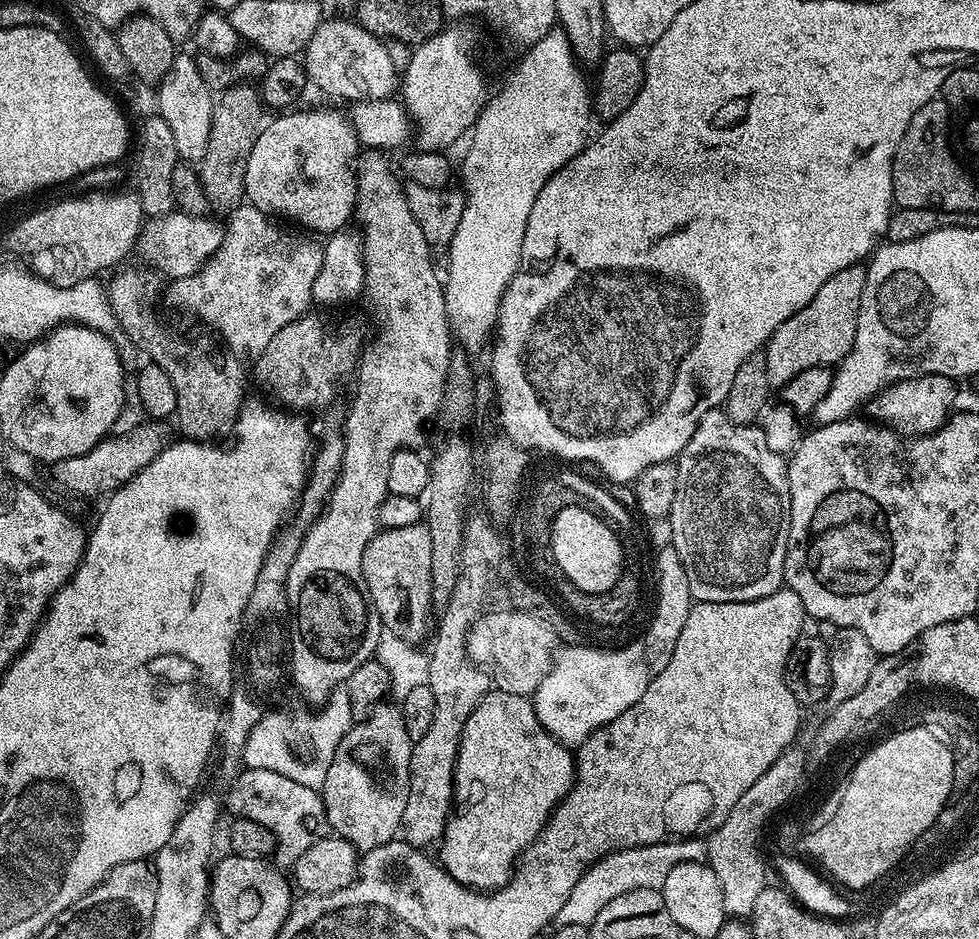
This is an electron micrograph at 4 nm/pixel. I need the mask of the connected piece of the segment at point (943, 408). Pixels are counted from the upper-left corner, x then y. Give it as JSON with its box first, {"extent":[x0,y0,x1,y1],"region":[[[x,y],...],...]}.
{"extent":[867,376,957,437],"region":[[[919,376],[913,380],[900,380],[889,388],[883,388],[877,396],[868,401],[867,415],[901,437],[928,436],[944,427],[949,416],[953,415],[952,403],[956,400],[956,384],[957,381],[951,376]]]}

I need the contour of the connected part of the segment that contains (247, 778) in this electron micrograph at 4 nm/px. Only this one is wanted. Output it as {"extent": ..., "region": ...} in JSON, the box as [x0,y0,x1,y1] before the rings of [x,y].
{"extent":[227,767,328,864],"region":[[[245,767],[243,771],[237,774],[228,792],[227,811],[229,808],[233,817],[253,820],[258,826],[271,830],[276,837],[275,863],[295,864],[305,850],[310,850],[314,842],[326,835],[328,819],[324,813],[323,795],[317,789],[302,786],[302,782],[294,782],[294,778],[286,778],[286,774],[274,770]]]}

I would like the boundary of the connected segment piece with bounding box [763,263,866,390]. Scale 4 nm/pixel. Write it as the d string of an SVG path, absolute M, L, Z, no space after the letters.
M863 263L850 266L846 270L838 270L838 274L834 274L834 278L830 278L826 282L826 286L822 286L822 290L818 290L818 294L814 294L814 298L810 298L806 307L798 310L798 314L786 318L786 322L782 322L782 326L778 326L778 330L774 330L774 334L763 349L769 389L783 388L790 382L790 378L794 378L794 374L802 374L802 370L819 368L823 364L839 365L845 354L854 346L856 327L858 326L858 310L862 302L862 290L865 286L866 268Z

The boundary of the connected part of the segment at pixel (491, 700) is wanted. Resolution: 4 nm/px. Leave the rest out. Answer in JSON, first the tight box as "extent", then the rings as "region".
{"extent":[439,690,576,894],"region":[[[490,690],[478,702],[478,706],[470,714],[466,726],[462,730],[460,739],[460,749],[456,759],[456,790],[454,793],[454,814],[448,817],[448,825],[444,828],[442,843],[439,845],[439,863],[451,874],[459,884],[464,884],[467,888],[477,892],[491,894],[497,888],[504,888],[512,881],[513,871],[524,852],[530,847],[538,837],[540,832],[547,826],[552,818],[553,812],[559,804],[564,803],[568,796],[568,791],[572,788],[572,783],[576,780],[576,761],[573,753],[565,745],[559,744],[554,737],[547,732],[538,722],[536,717],[536,705],[529,697],[518,694],[506,694],[499,690]]]}

